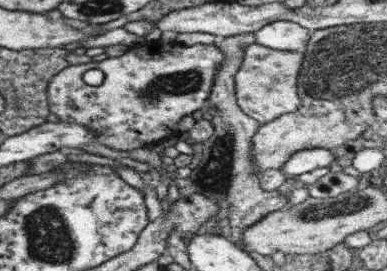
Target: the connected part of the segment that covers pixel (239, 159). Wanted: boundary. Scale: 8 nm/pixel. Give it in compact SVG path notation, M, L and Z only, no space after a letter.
M255 33L236 34L218 39L215 45L222 50L224 59L218 66L211 94L207 98L203 113L211 116L213 124L213 136L203 143L203 158L199 166L193 170L191 176L178 184L181 195L190 195L199 191L217 204L229 204L228 215L231 224L231 236L229 239L239 246L244 247L243 232L249 230L249 226L255 226L266 214L282 209L287 200L281 193L264 190L260 186L260 172L253 163L253 136L261 128L253 118L246 116L238 106L234 88L234 74L239 70L244 48L249 43L255 43Z

